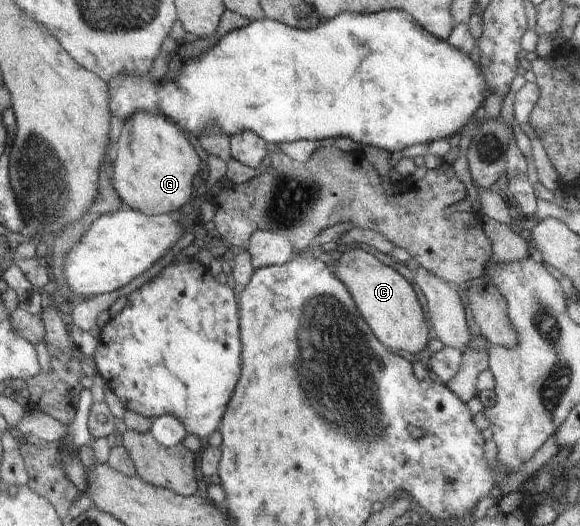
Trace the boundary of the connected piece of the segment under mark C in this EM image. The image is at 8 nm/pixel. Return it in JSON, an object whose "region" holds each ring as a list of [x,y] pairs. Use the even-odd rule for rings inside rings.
{"region":[[[348,248],[335,262],[335,272],[349,291],[354,291],[354,299],[358,299],[358,311],[362,311],[362,319],[370,323],[374,335],[388,351],[406,351],[418,353],[428,343],[428,323],[424,319],[424,311],[416,299],[412,285],[392,267],[380,263],[376,257],[362,249]]]}

